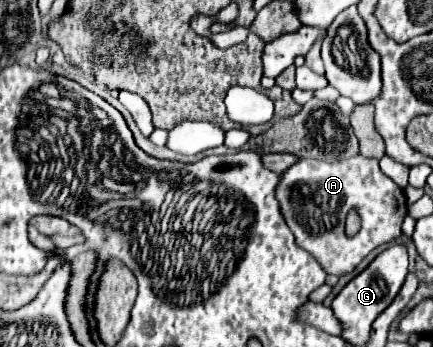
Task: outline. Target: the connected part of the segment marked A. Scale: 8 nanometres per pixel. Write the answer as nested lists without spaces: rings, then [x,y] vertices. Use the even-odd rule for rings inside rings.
[[[362,155],[336,163],[300,159],[280,175],[276,199],[296,243],[314,255],[326,273],[336,277],[350,273],[374,247],[400,237],[400,227],[408,213],[404,189],[380,171],[376,159]],[[352,207],[360,211],[362,229],[358,235],[346,237],[344,219]]]

